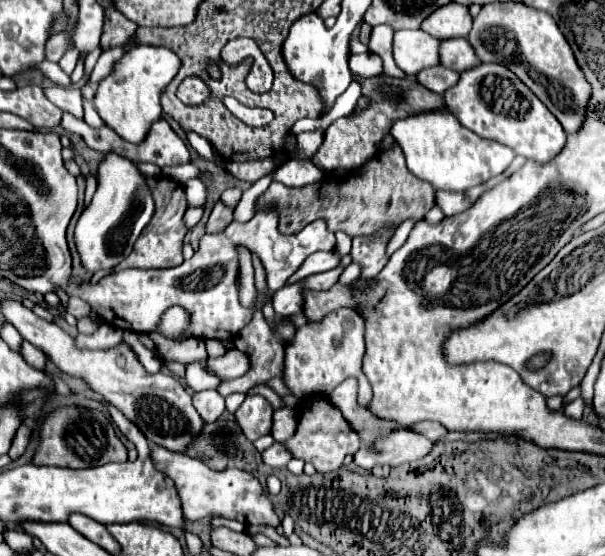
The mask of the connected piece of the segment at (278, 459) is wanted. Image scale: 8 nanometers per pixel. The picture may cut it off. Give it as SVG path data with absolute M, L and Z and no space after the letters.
M275 442L271 448L267 448L261 456L263 456L263 462L269 464L271 468L285 468L285 466L289 464L289 460L293 458L293 456L285 450L285 446L281 446L279 442Z

